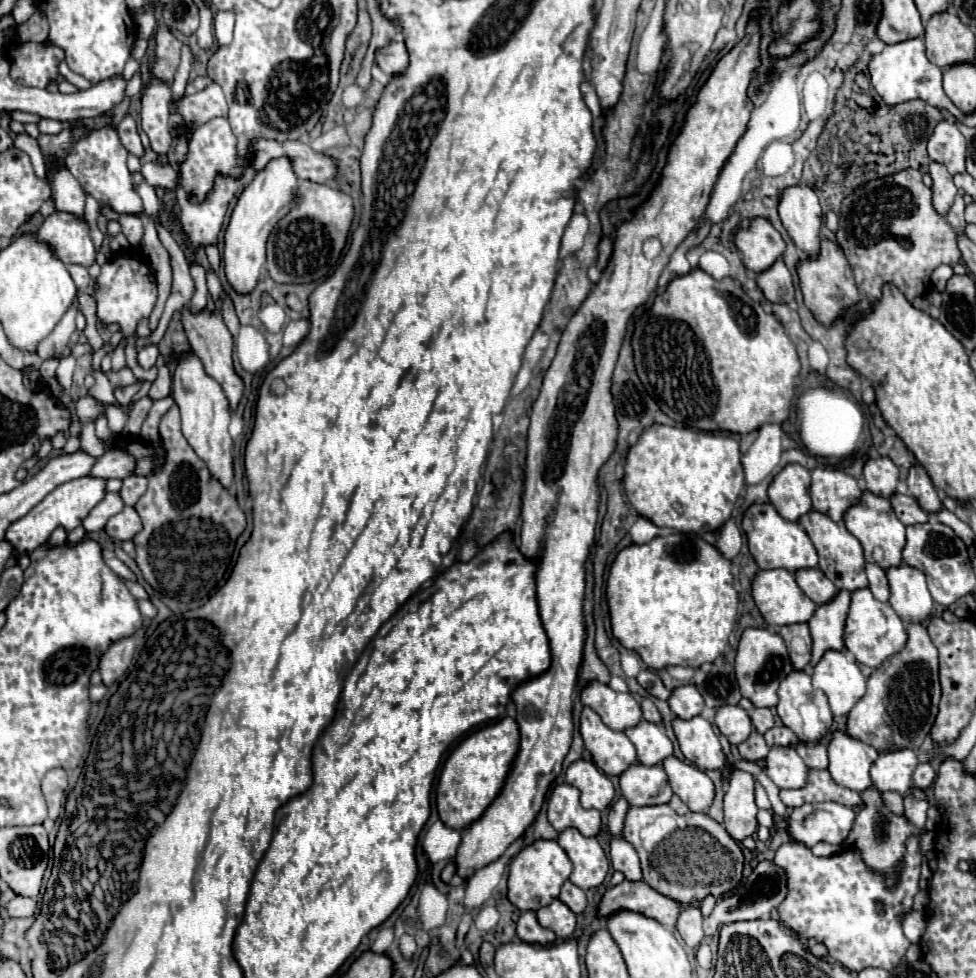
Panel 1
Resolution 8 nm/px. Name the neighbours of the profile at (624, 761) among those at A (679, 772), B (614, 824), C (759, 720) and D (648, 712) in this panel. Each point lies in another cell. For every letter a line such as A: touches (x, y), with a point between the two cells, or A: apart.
A: apart
B: apart
C: apart
D: apart

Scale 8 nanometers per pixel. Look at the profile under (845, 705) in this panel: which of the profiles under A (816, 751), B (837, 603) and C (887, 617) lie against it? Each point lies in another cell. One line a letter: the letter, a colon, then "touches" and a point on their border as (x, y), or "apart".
A: apart
B: touches (824, 653)
C: touches (853, 655)

